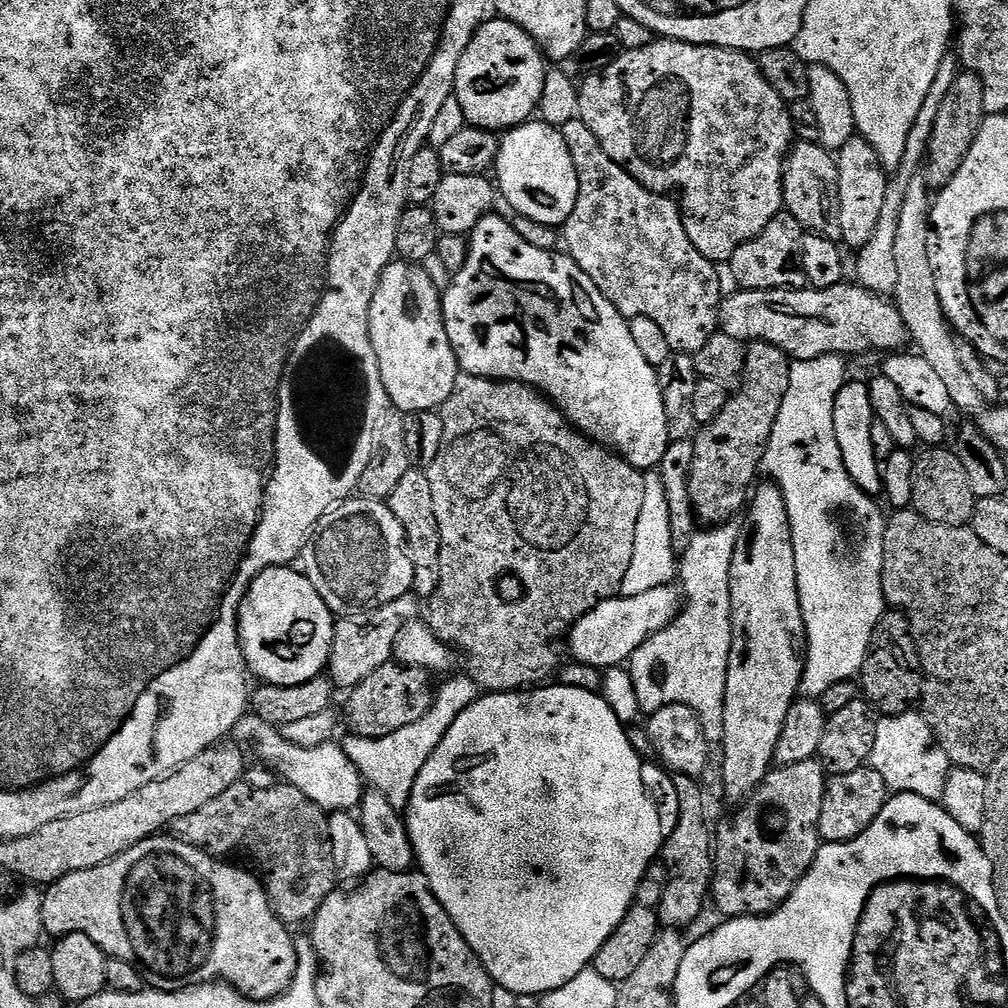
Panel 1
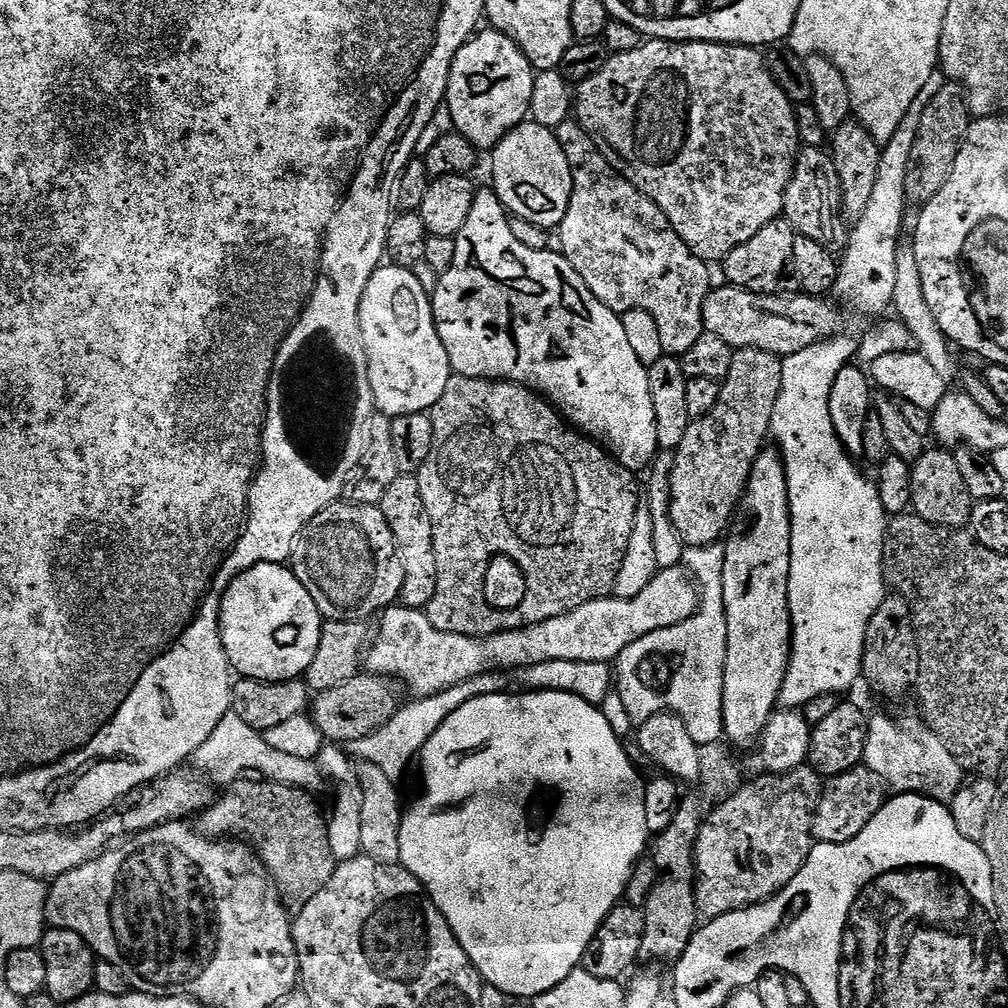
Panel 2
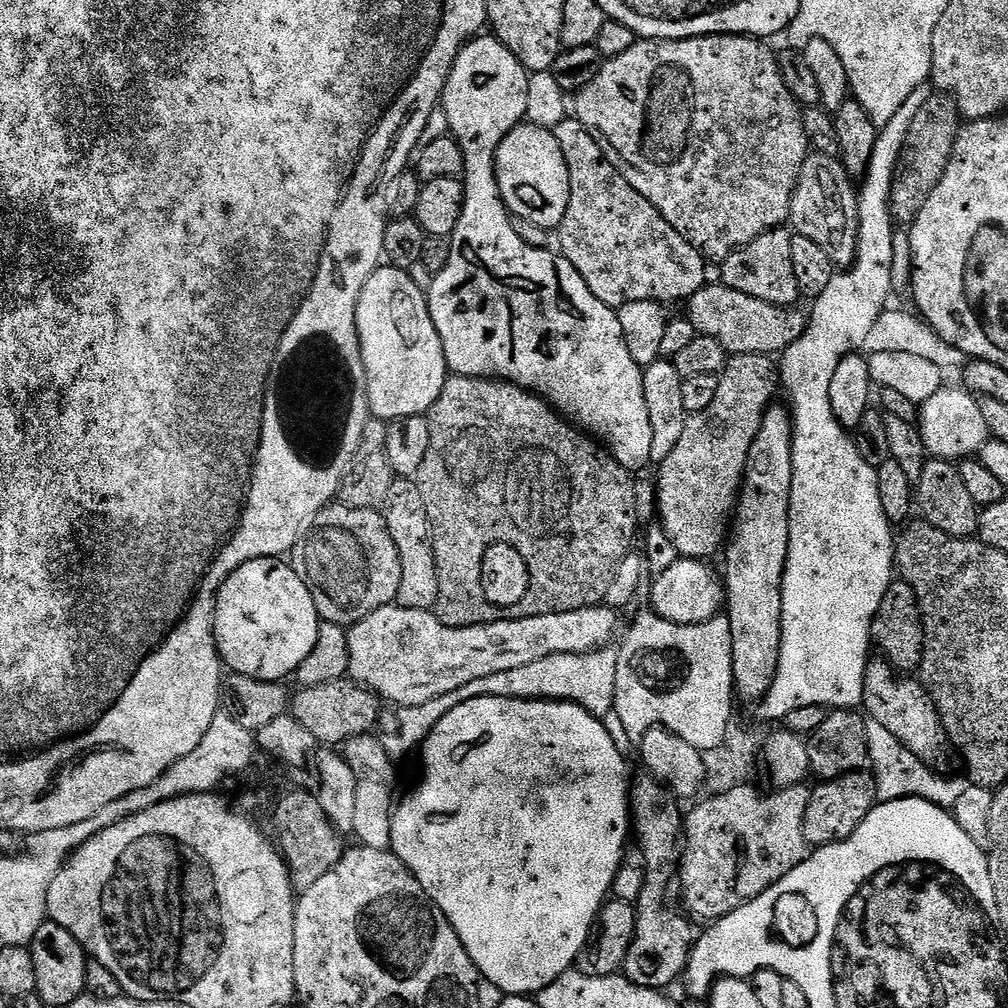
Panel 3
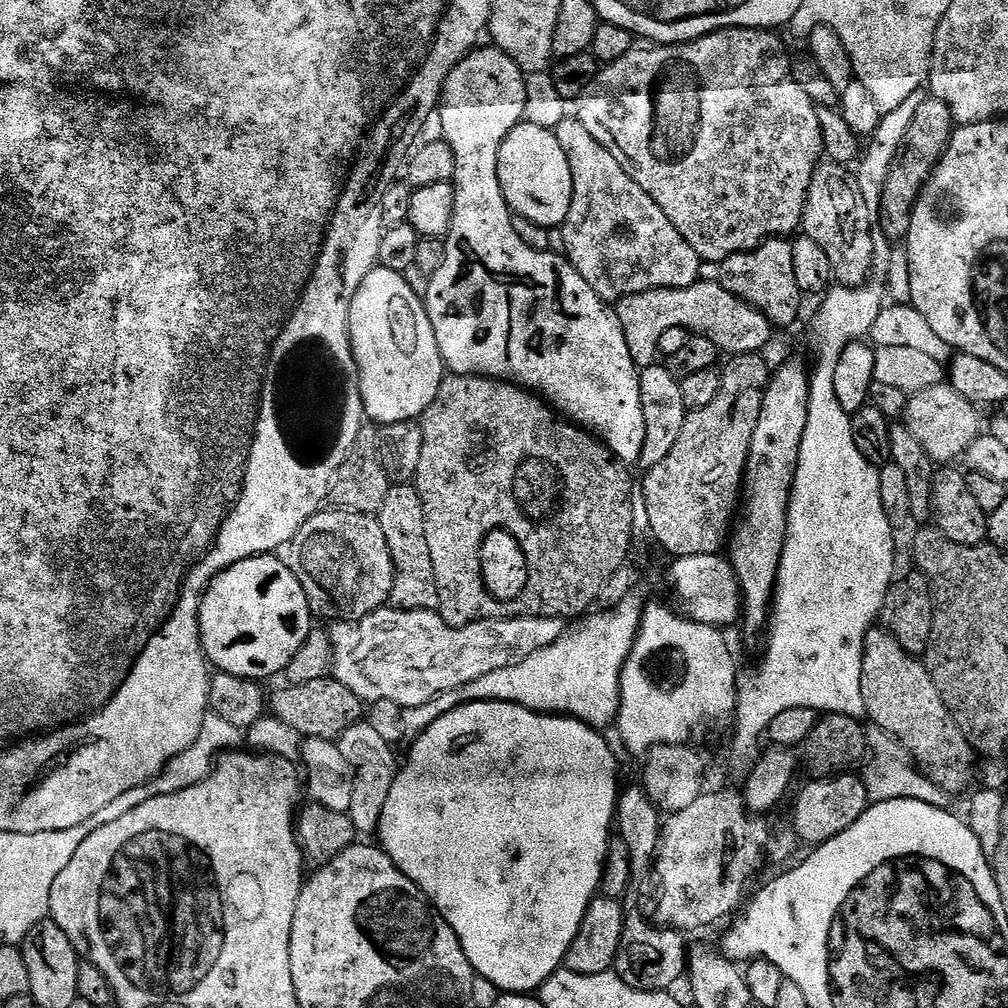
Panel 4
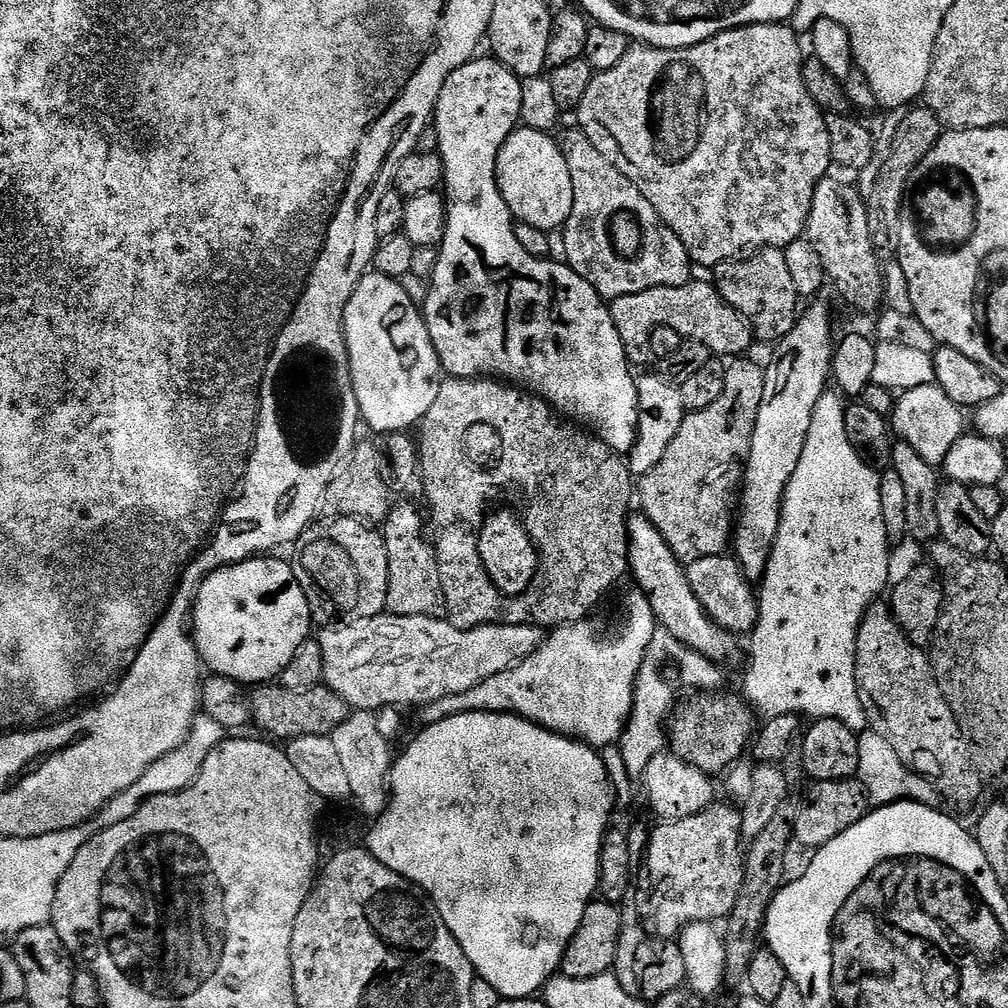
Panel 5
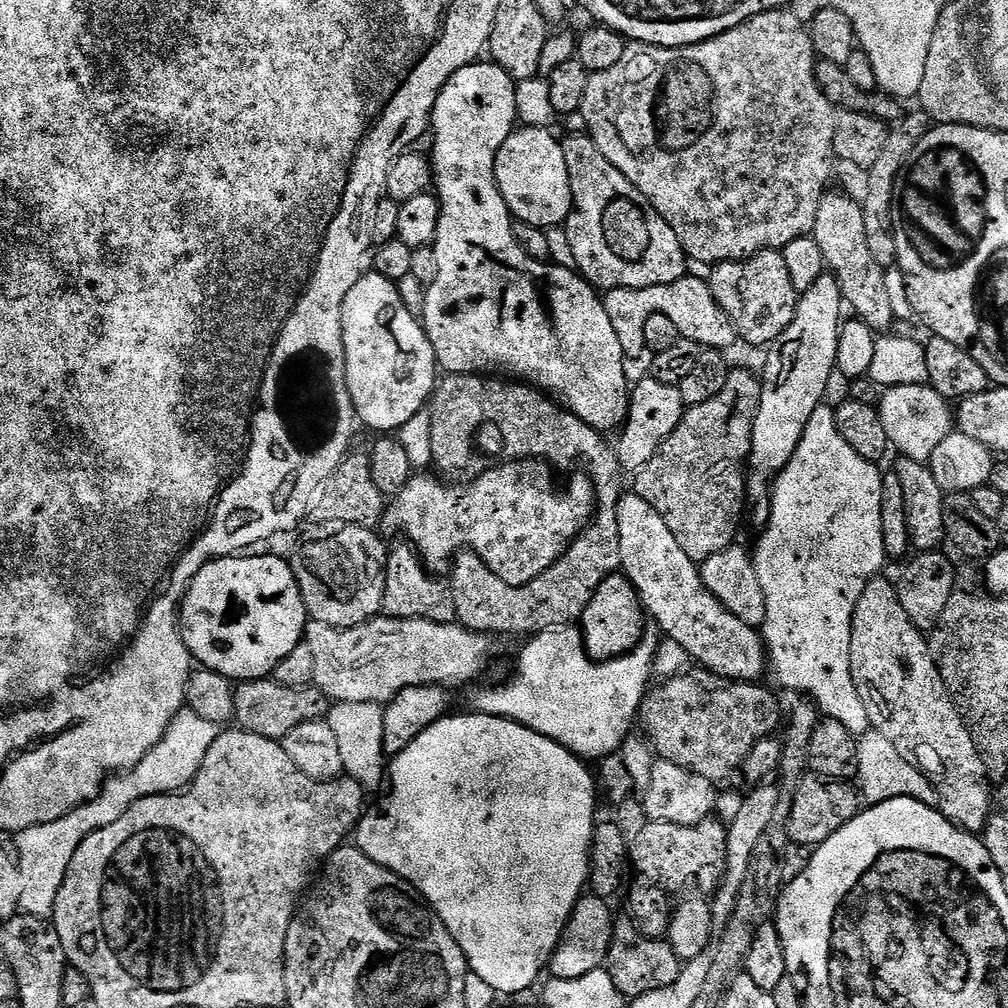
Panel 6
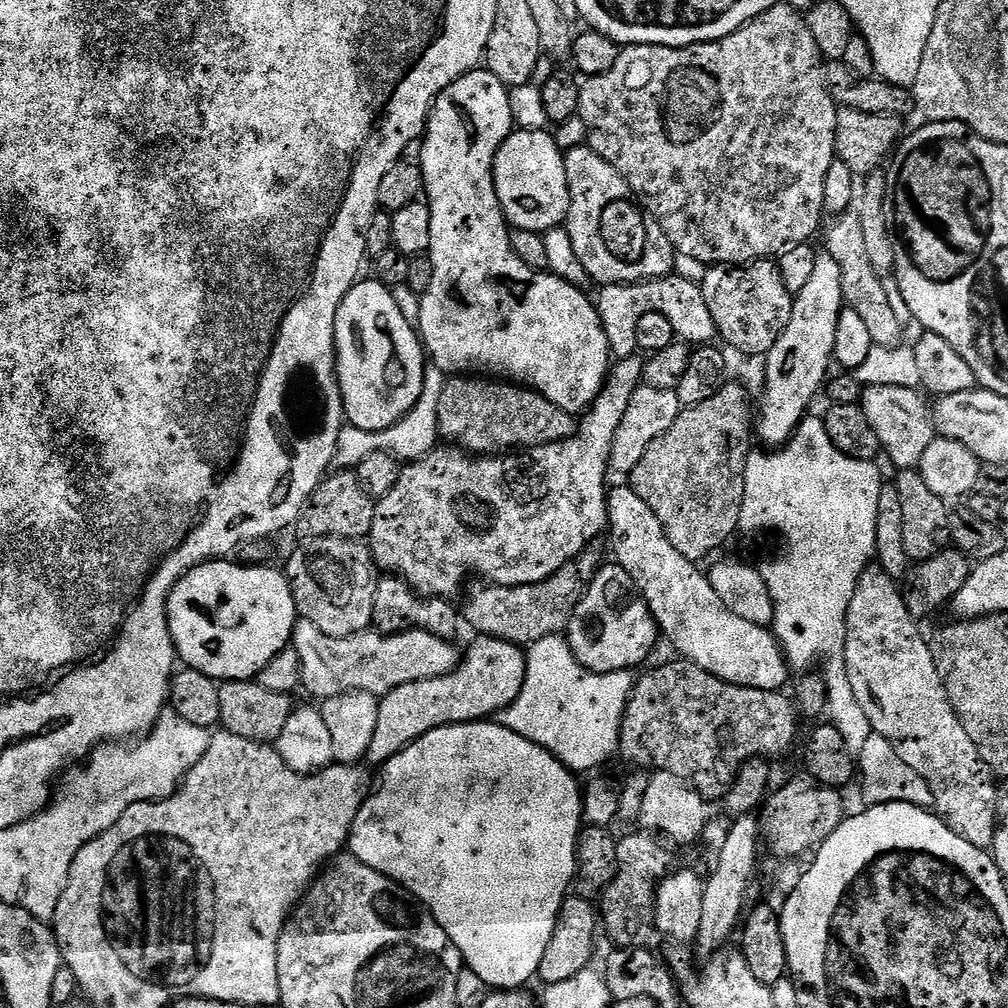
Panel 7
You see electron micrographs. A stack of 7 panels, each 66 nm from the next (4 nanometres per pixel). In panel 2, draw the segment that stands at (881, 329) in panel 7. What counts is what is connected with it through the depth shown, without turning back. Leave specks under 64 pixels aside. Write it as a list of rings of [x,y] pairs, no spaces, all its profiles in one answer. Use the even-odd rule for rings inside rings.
[[[824,148],[799,149],[782,197],[782,216],[799,235],[814,238],[822,246],[836,250],[847,244],[850,228],[842,215],[838,170]]]

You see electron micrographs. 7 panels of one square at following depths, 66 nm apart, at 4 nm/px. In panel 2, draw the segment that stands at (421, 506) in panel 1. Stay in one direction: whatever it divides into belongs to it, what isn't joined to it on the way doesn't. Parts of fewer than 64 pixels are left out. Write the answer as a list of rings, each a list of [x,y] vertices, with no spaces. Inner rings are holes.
[[[412,474],[396,476],[394,482],[390,482],[390,490],[386,490],[378,506],[394,534],[398,558],[404,571],[399,603],[406,608],[427,609],[430,598],[434,598],[434,590],[438,586],[438,562],[434,558],[432,523],[430,514],[426,514],[426,506],[422,502],[419,479]]]

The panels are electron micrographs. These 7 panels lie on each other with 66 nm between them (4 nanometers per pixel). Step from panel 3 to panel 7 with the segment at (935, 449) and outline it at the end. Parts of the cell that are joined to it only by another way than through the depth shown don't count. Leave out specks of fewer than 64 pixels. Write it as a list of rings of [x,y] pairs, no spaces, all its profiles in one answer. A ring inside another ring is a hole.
[[[870,385],[863,389],[862,407],[866,422],[874,426],[874,434],[878,434],[883,455],[892,459],[893,469],[919,469],[922,454],[926,454],[926,446],[930,446],[937,435],[932,422],[932,408],[923,398],[917,389],[906,386]]]

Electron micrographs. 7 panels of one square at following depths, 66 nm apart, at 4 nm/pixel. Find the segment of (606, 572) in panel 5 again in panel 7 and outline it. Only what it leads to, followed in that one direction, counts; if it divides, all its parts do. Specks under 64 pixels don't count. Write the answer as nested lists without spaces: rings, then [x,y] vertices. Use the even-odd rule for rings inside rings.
[[[460,374],[444,386],[440,403],[440,434],[445,441],[472,454],[504,454],[509,450],[538,448],[542,444],[556,444],[576,435],[578,420],[575,415],[550,402],[541,394],[515,382],[501,382],[496,378],[469,378]],[[586,550],[581,556],[577,556],[574,560],[569,560],[566,566],[562,566],[562,570],[558,570],[550,578],[546,578],[537,584],[519,584],[518,586],[502,586],[501,584],[490,584],[487,582],[476,582],[472,589],[467,589],[466,595],[463,597],[462,603],[462,620],[465,625],[468,624],[473,628],[473,633],[481,636],[493,636],[499,640],[508,640],[512,644],[521,646],[531,646],[534,642],[538,642],[547,636],[561,635],[567,629],[570,618],[574,614],[574,610],[578,606],[578,602],[582,602],[584,591],[587,590],[590,581],[596,577],[597,572],[602,567],[602,559],[596,553],[596,550]]]

